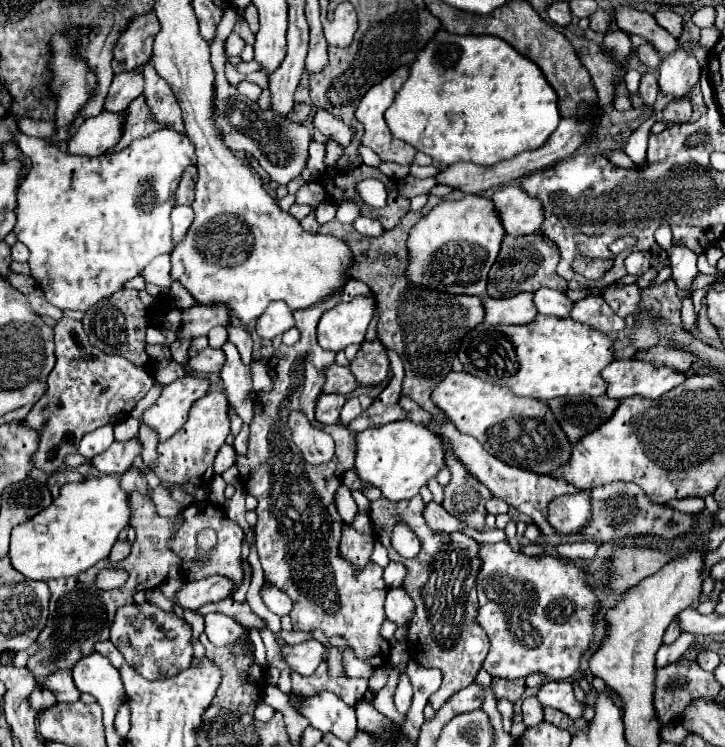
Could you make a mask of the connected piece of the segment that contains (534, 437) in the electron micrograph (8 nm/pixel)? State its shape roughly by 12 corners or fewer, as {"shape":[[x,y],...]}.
{"shape":[[468,372],[432,400],[506,464],[552,474],[572,444],[546,402]]}

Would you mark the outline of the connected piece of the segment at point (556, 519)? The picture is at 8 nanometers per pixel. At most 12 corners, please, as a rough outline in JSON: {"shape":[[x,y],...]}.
{"shape":[[590,492],[550,502],[558,536],[576,536],[590,520]]}

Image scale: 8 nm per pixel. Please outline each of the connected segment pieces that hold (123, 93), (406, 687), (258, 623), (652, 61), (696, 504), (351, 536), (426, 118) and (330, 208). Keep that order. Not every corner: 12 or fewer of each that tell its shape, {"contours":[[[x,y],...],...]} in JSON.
{"contours":[[[142,72],[116,74],[104,108],[122,112],[144,92]],[[406,672],[400,680],[394,692],[394,704],[406,714],[412,702],[412,682]],[[232,598],[206,604],[200,614],[222,612],[248,628],[266,628],[246,602]],[[652,44],[638,46],[636,54],[650,70],[662,62]],[[702,498],[670,500],[668,506],[682,512],[704,510]],[[344,524],[340,556],[362,570],[370,562],[374,536]],[[440,30],[384,118],[440,164],[494,166],[560,122],[542,70]],[[328,200],[318,206],[320,224],[334,220],[336,204]]]}

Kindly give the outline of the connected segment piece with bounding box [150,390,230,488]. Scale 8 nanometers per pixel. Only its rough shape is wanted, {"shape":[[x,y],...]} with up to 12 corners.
{"shape":[[212,390],[158,444],[160,480],[208,488],[230,434],[228,398]]}

